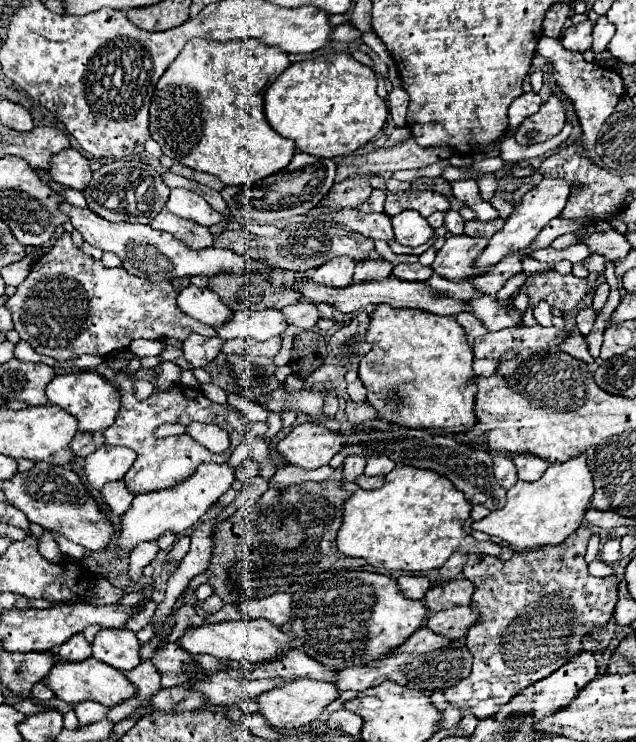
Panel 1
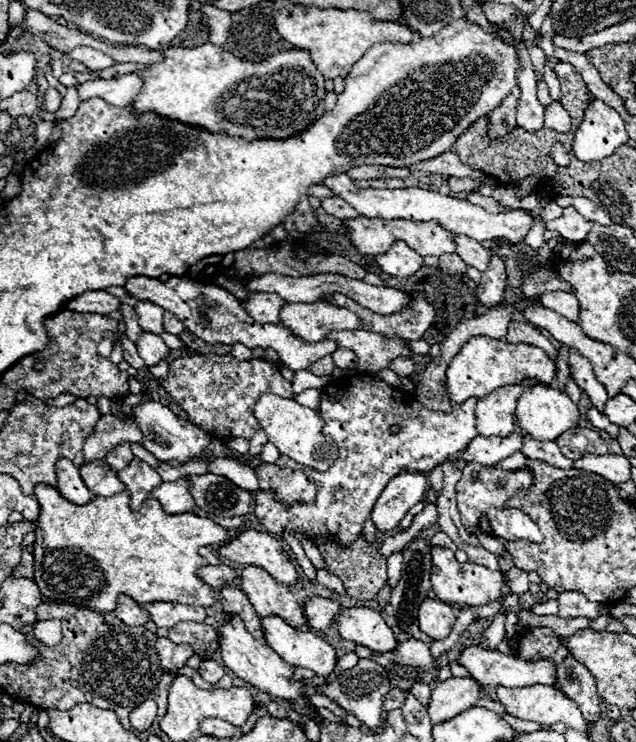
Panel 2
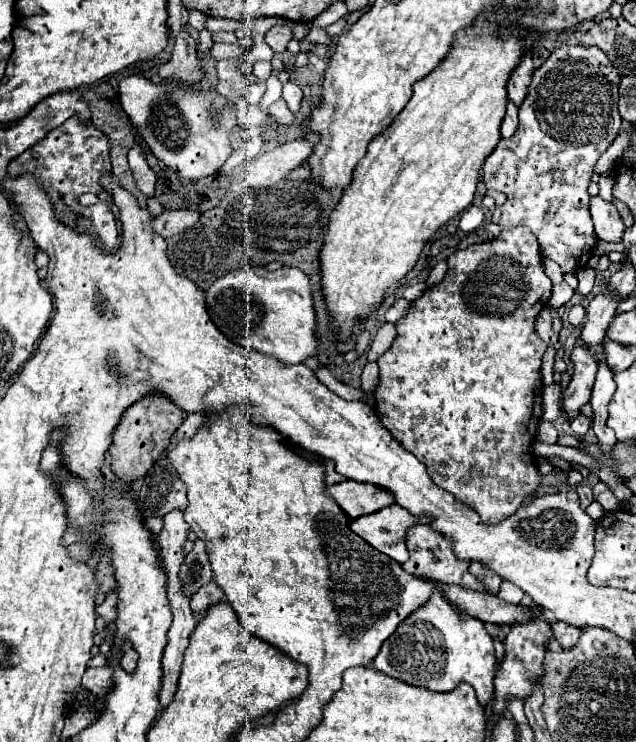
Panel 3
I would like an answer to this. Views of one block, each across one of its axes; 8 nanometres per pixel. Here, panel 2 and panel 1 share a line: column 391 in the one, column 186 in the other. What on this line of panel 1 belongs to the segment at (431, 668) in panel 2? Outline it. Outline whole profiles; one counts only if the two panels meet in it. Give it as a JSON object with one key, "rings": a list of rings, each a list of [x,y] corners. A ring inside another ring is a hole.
{"rings":[[[166,644],[160,650],[156,650],[152,664],[158,668],[164,688],[184,684],[188,682],[188,678],[196,678],[196,674],[204,674],[208,670],[228,668],[210,654],[188,654],[176,644]]]}

